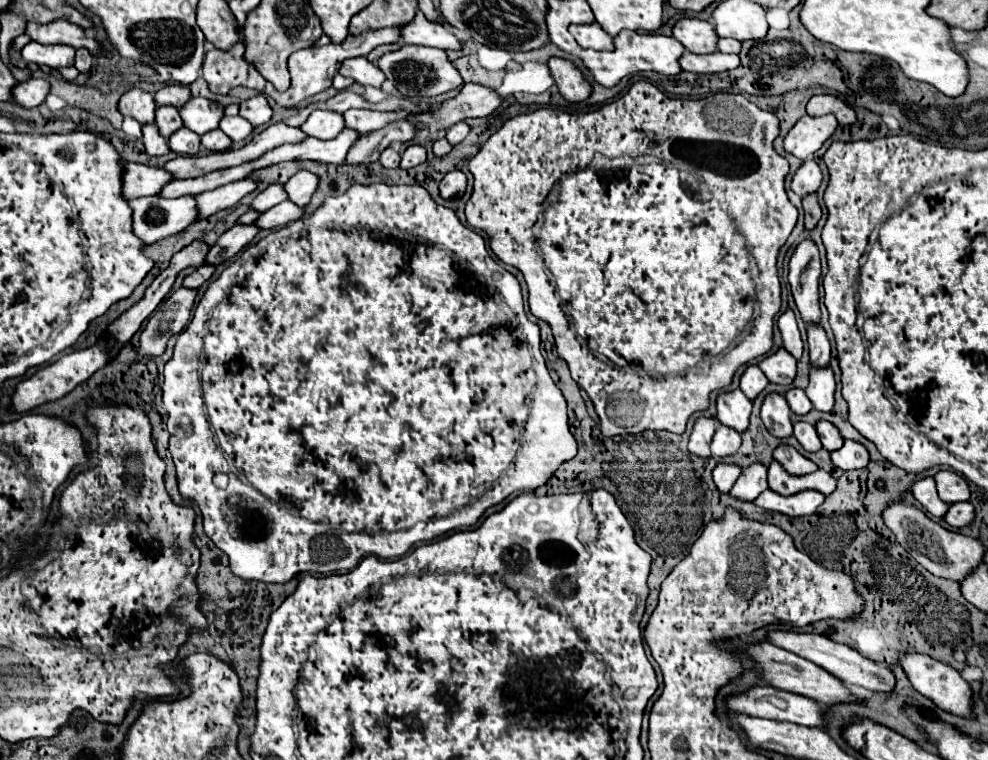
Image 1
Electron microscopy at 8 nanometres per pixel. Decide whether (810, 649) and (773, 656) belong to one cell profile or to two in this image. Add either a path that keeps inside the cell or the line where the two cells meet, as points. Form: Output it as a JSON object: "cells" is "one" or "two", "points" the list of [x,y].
{"cells":"two","points":[[767,641],[821,666],[832,676],[840,679],[845,685],[850,687]]}

